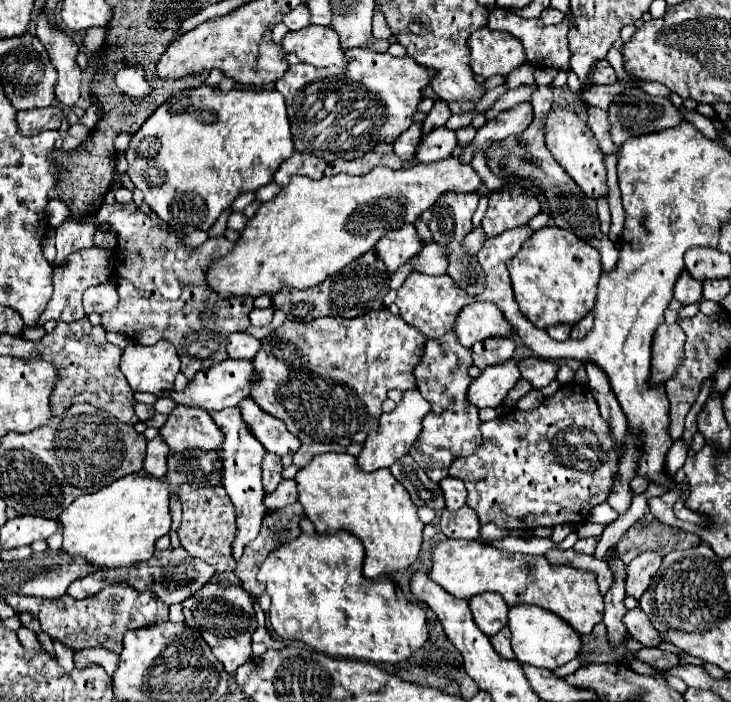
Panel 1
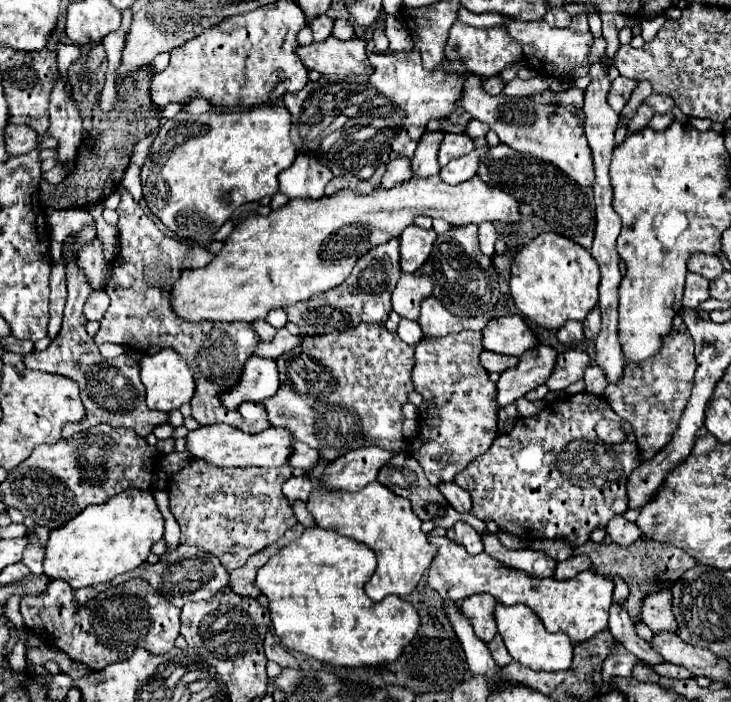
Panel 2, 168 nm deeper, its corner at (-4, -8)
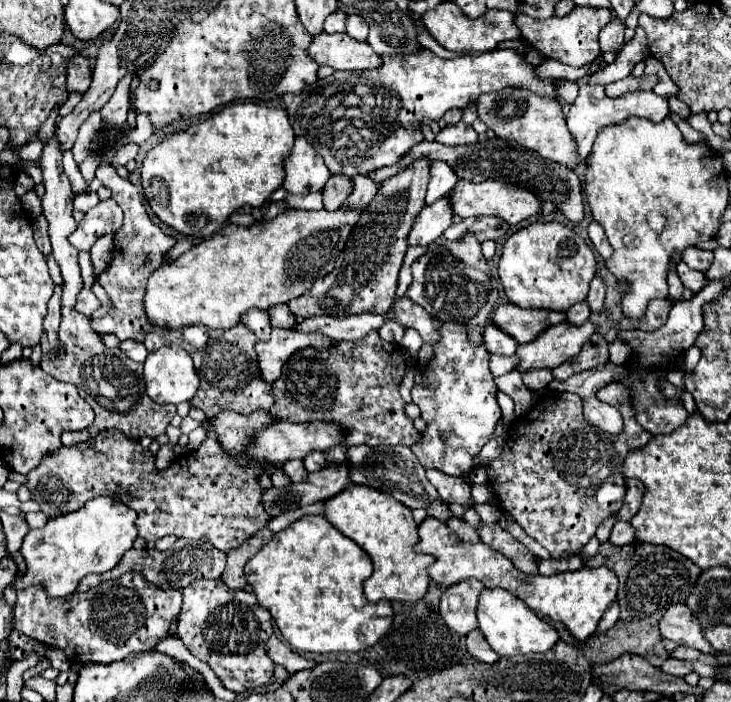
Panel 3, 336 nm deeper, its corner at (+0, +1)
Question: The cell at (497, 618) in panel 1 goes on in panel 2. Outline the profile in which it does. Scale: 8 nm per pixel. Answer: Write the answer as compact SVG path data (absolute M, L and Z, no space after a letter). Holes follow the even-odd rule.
M476 594L470 596L462 602L458 602L460 610L464 612L464 616L468 616L472 620L474 632L480 640L488 642L498 634L496 628L496 620L494 620L494 608L496 608L496 600L488 594Z

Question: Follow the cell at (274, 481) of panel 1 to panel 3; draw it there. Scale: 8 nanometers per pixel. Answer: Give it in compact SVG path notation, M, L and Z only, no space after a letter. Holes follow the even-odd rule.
M102 431L96 439L88 443L74 445L74 447L60 447L42 463L30 471L28 475L28 489L32 491L32 499L40 503L46 517L58 517L64 513L72 513L80 509L88 499L100 495L132 495L132 509L138 513L136 527L138 537L146 541L156 541L166 535L176 535L184 539L202 539L210 541L222 553L236 549L244 543L250 535L266 527L270 519L262 507L262 487L258 485L260 471L256 469L242 469L240 465L232 463L222 447L216 443L216 437L208 435L204 439L206 449L194 451L190 457L184 457L184 473L160 473L154 465L154 455L144 449L140 443L128 439L120 431Z

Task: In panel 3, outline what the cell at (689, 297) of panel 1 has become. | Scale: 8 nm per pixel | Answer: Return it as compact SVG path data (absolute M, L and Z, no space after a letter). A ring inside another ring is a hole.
M684 261L678 263L678 277L680 277L682 285L684 285L686 289L690 289L692 293L698 293L698 291L704 287L704 283L706 283L706 275L704 275L702 271L690 269Z

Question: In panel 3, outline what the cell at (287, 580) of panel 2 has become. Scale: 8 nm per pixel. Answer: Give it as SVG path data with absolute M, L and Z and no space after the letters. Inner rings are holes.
M304 515L302 519L294 521L292 525L288 525L286 529L282 529L280 533L276 533L244 567L244 573L246 573L246 579L248 579L248 585L252 585L252 591L260 603L260 607L268 609L272 613L272 619L276 621L278 629L282 631L284 639L296 649L296 651L302 651L302 653L330 653L330 651L362 651L366 647L372 647L386 631L388 627L392 625L392 605L388 601L378 601L378 603L370 603L366 597L364 597L364 591L362 591L362 583L372 575L372 561L370 557L352 541L348 539L346 535L342 535L324 515Z

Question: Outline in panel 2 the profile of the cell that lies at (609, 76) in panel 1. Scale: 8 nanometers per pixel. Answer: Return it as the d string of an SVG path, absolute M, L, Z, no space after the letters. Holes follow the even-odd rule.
M618 76L616 80L612 80L610 92L608 92L608 104L616 112L620 112L624 108L624 104L628 102L634 86L636 86L636 80L630 80L630 78L624 78L624 76Z

